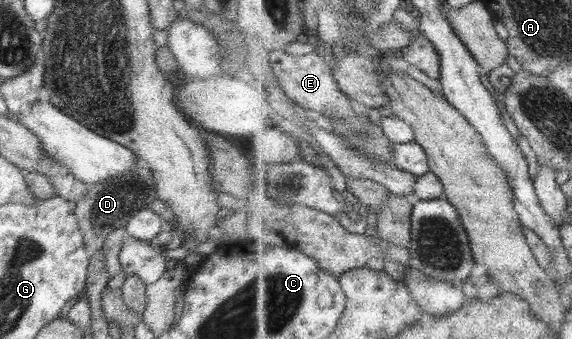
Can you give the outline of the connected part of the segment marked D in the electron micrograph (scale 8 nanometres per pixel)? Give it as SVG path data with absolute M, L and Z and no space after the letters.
M131 165L123 174L110 176L97 184L86 185L85 194L74 204L73 209L86 249L91 253L99 251L108 232L123 227L134 212L145 209L155 199L151 171L135 165Z

